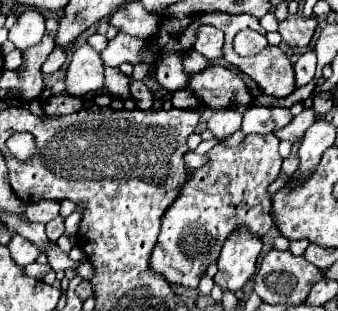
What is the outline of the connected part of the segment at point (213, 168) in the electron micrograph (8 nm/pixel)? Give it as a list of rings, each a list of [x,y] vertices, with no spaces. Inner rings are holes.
[[[249,134],[239,146],[217,144],[209,152],[211,162],[199,170],[193,170],[189,182],[181,188],[179,198],[165,212],[163,228],[161,228],[159,240],[157,240],[153,256],[151,256],[151,268],[161,272],[171,284],[181,284],[185,288],[197,288],[209,262],[219,256],[225,238],[235,228],[247,226],[253,234],[265,236],[267,230],[273,226],[273,218],[269,214],[271,212],[269,184],[273,184],[275,178],[279,176],[281,162],[283,162],[277,148],[279,148],[279,140],[273,134],[265,134],[265,136]]]

